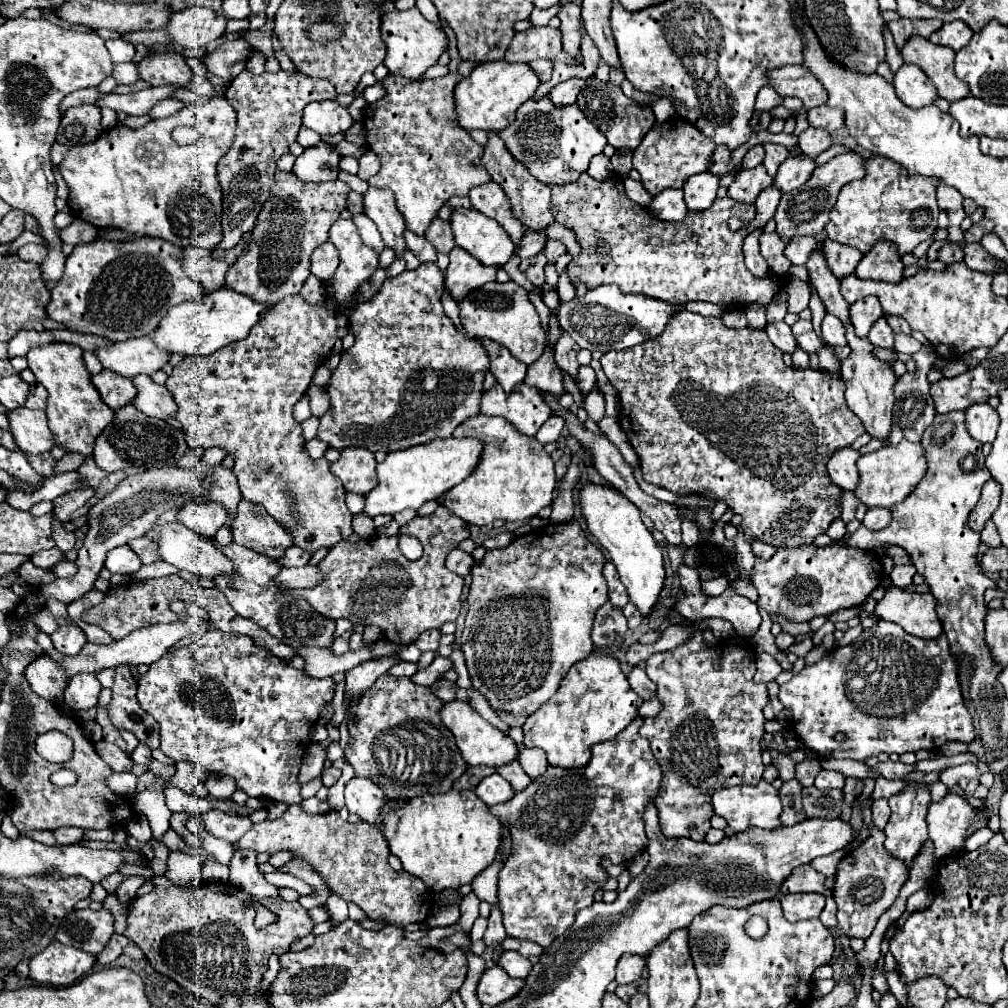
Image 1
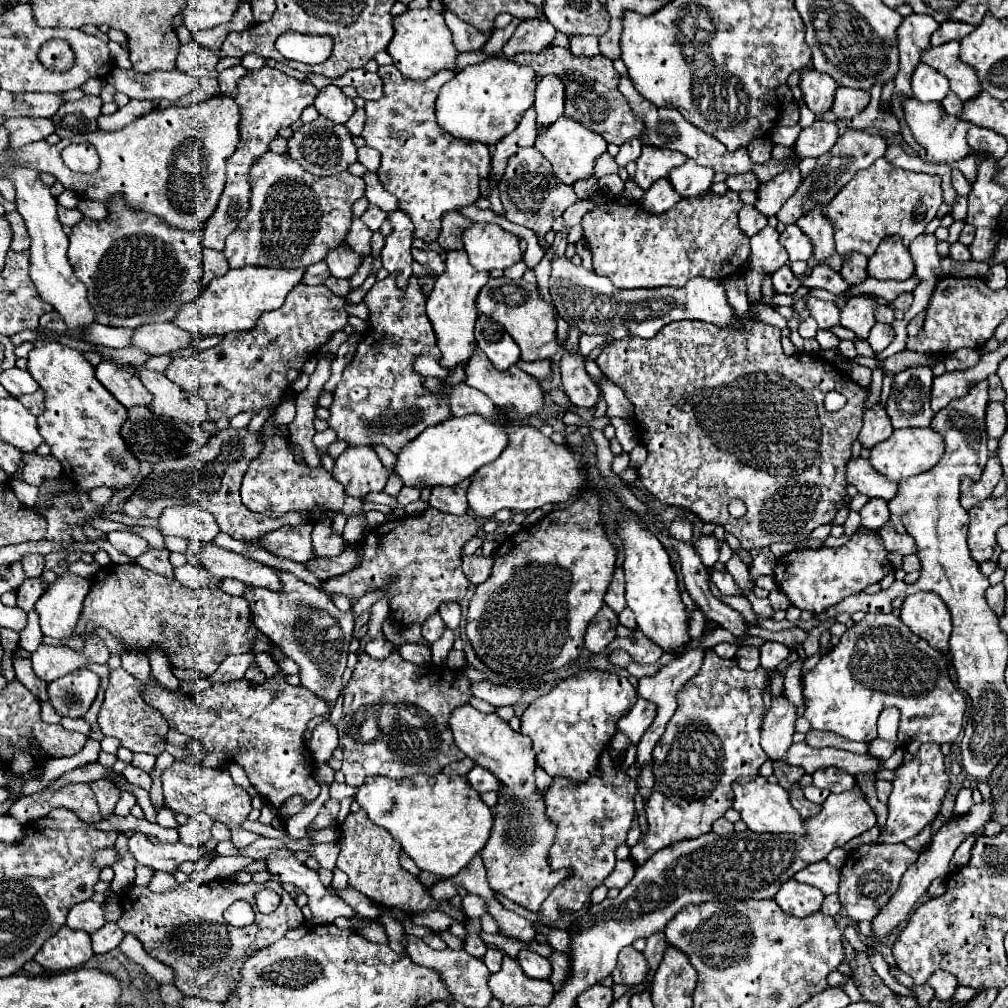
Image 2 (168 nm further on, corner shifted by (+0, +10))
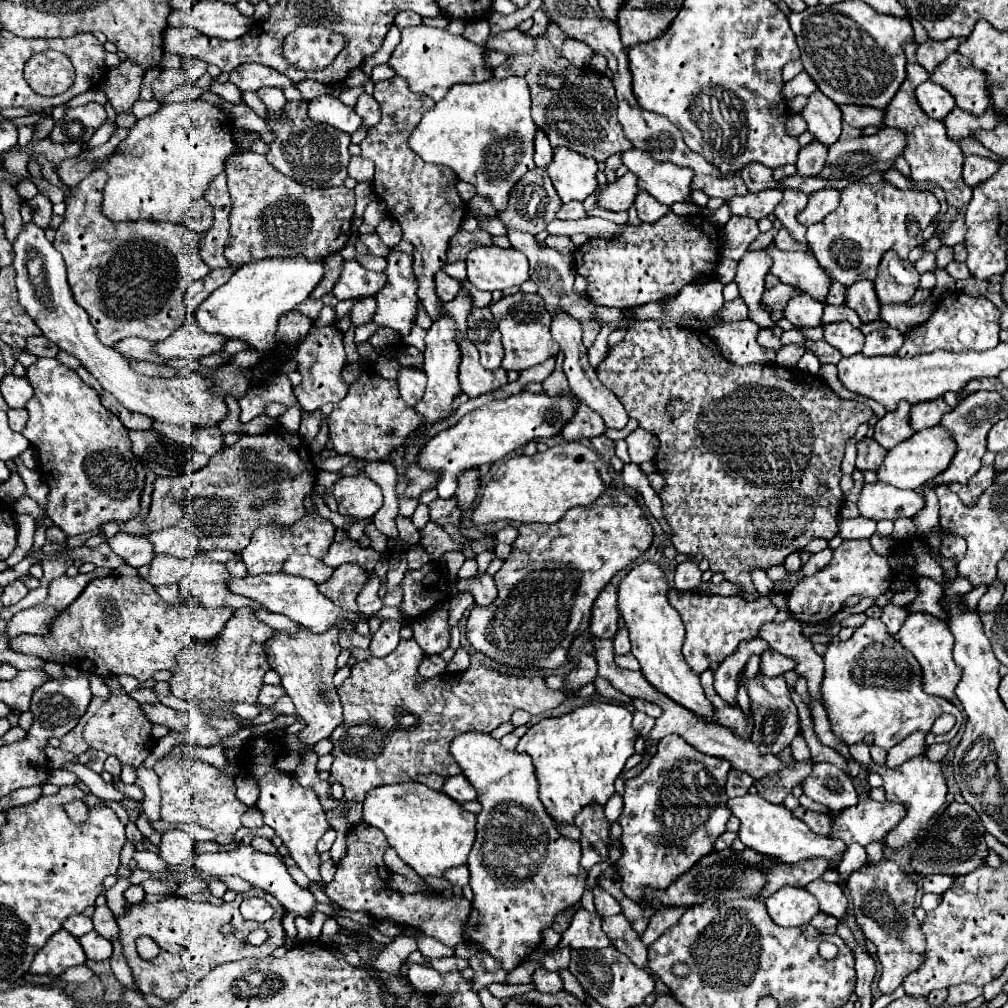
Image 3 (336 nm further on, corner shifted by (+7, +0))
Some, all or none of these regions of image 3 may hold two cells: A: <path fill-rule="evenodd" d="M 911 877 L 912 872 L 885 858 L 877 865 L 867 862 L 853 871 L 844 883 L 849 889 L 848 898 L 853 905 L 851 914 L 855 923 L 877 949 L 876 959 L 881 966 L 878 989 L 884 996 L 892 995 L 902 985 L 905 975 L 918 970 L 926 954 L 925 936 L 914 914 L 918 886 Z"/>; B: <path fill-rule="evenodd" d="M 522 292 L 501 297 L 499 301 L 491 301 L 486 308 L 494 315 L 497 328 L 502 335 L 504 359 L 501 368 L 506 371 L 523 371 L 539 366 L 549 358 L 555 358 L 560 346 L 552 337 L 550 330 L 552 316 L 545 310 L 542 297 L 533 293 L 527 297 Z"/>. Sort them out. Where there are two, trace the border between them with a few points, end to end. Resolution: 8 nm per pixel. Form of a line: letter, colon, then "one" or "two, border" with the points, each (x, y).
A: one
B: one

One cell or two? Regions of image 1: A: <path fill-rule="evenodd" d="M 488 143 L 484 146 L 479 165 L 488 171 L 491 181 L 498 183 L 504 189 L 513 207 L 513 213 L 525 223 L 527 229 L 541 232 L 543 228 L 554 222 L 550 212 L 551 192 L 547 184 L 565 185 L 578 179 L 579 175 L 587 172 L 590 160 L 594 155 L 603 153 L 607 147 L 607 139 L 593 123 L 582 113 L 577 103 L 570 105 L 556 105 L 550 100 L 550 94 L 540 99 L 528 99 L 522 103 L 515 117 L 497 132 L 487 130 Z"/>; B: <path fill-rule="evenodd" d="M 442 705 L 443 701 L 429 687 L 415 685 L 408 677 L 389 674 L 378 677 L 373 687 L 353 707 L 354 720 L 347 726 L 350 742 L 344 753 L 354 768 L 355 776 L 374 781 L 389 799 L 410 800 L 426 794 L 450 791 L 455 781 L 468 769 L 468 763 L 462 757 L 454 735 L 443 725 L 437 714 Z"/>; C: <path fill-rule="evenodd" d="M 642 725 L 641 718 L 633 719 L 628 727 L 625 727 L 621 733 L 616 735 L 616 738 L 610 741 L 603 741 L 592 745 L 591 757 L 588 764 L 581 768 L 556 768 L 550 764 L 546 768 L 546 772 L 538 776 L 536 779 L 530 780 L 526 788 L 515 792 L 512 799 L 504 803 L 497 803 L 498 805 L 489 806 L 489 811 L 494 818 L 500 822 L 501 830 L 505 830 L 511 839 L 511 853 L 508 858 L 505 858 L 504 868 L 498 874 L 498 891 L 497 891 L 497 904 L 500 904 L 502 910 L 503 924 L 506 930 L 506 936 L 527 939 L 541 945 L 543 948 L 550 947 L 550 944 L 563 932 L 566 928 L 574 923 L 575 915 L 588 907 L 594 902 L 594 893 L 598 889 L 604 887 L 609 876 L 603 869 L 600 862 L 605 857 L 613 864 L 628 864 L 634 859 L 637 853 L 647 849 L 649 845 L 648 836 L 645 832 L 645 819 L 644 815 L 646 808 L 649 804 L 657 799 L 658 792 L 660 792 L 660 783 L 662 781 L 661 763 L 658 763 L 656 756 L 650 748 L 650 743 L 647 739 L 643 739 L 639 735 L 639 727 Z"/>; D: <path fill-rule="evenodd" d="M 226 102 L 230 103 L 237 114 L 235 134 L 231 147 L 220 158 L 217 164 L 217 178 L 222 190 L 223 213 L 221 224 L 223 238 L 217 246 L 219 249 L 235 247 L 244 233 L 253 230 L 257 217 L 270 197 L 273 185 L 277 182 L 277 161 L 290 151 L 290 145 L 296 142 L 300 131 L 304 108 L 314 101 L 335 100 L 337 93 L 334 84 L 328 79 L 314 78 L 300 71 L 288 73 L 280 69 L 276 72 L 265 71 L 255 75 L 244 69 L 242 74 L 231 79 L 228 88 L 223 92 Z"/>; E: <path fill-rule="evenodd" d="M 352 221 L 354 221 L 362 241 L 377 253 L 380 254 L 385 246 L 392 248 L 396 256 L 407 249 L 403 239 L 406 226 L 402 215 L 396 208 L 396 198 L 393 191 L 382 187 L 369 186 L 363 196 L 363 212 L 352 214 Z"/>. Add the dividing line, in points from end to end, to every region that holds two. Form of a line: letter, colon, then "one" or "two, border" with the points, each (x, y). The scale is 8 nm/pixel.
A: two, border (497, 132), (497, 136), (505, 148), (536, 179), (546, 184)
B: one
C: one
D: one
E: two, border (363, 211), (376, 226), (385, 245)

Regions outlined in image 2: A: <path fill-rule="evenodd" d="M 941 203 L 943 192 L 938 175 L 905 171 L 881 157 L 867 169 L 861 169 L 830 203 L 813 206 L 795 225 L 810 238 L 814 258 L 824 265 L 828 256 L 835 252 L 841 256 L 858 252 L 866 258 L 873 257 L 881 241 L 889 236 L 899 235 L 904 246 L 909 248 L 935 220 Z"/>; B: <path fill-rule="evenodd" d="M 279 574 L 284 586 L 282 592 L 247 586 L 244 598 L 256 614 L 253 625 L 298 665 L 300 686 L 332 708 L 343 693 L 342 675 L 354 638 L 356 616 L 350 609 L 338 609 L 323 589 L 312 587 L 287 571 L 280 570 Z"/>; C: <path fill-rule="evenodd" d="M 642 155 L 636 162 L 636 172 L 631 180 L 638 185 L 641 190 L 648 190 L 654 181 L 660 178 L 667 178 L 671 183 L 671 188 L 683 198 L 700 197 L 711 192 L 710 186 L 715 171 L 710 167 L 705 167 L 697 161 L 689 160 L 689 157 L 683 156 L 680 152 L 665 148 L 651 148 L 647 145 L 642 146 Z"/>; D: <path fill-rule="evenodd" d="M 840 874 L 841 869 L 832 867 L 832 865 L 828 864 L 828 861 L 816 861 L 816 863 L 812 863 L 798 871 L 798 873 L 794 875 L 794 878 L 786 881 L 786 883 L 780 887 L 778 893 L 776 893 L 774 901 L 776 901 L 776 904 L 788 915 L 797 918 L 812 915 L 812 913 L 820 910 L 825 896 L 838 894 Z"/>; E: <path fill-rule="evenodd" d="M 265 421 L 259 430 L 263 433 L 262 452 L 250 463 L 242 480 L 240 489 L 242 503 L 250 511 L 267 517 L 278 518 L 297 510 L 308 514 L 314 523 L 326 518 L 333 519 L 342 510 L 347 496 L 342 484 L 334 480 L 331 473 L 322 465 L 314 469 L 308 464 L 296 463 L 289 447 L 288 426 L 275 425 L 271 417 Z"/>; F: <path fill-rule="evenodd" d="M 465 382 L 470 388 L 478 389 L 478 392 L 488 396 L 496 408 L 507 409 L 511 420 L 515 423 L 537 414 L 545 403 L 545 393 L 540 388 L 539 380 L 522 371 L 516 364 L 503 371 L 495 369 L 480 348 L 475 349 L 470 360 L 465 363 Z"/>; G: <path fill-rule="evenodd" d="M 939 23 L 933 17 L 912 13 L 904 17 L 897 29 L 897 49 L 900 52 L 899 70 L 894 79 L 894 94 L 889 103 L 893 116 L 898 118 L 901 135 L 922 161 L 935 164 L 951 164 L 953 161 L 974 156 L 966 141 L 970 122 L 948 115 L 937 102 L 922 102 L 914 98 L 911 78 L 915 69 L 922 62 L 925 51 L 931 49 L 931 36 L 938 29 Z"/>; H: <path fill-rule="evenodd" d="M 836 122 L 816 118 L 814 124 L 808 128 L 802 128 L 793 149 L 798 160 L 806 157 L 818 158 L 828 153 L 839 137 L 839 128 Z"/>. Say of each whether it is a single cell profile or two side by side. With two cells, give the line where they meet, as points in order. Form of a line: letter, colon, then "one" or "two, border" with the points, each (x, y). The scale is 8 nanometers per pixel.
A: two, border (823, 206), (822, 213), (831, 225), (835, 251)
B: one
C: two, border (688, 160), (686, 159), (673, 168), (666, 175), (667, 177)
D: two, border (792, 878), (815, 886), (825, 895)
E: one
F: one
G: two, border (913, 98), (907, 98), (902, 104), (904, 122), (915, 140), (925, 150), (929, 161)
H: one

